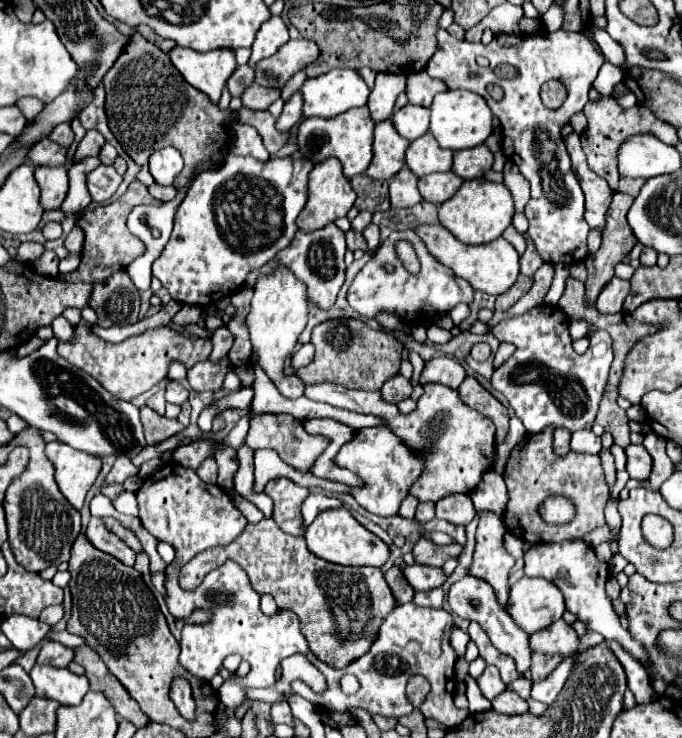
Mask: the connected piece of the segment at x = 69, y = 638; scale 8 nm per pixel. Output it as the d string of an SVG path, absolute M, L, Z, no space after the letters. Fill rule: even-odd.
M68 631L48 633L48 635L50 635L52 641L60 641L60 643L66 645L66 647L78 647L78 645L84 645L84 643L86 643L86 639L82 639L82 637L78 637L78 635L72 635L72 633L68 633Z

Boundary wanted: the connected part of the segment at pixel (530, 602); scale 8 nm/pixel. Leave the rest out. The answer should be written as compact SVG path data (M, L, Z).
M522 577L510 587L506 611L518 627L532 635L562 617L564 597L558 587L546 579Z

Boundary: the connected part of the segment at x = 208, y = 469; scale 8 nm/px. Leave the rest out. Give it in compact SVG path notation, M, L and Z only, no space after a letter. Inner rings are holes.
M213 457L206 459L197 469L197 474L206 483L216 484L218 477L218 465Z

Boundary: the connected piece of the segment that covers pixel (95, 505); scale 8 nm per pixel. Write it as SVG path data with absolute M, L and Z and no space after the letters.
M98 493L92 501L90 501L90 513L94 515L94 517L106 517L106 515L116 515L116 509L112 507L112 503L110 503L110 499L106 499L106 495L102 495L102 493Z

